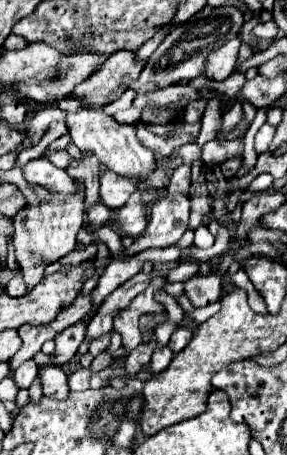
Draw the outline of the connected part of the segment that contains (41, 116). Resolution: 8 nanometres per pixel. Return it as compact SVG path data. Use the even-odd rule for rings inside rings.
M56 105L42 107L42 109L36 111L34 117L30 119L28 131L30 131L32 137L26 139L22 145L36 145L36 143L42 139L42 135L46 133L46 129L48 129L48 125L50 125L52 121L64 121L64 119L66 119L66 113L60 111Z

